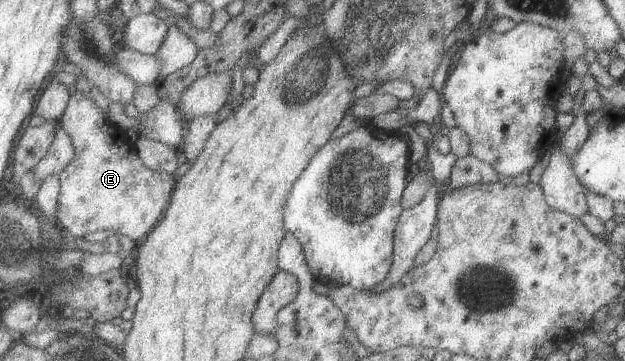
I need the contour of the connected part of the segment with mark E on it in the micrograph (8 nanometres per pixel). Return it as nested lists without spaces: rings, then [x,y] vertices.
[[[54,80],[51,85],[47,87],[44,91],[44,95],[40,98],[38,106],[36,108],[36,114],[41,115],[47,121],[62,121],[65,124],[65,128],[67,128],[67,132],[71,134],[74,138],[75,148],[77,148],[77,158],[63,170],[60,174],[61,180],[61,194],[59,196],[59,222],[60,225],[65,230],[65,235],[73,235],[79,238],[83,238],[85,235],[97,232],[98,230],[109,230],[111,233],[118,233],[119,235],[128,235],[135,242],[141,242],[141,240],[145,240],[148,236],[161,224],[162,219],[166,215],[166,211],[171,206],[173,197],[176,195],[176,188],[179,183],[176,176],[173,173],[165,173],[159,172],[157,170],[153,170],[149,168],[141,154],[139,154],[139,147],[131,138],[129,138],[129,134],[122,127],[119,127],[116,123],[111,121],[107,112],[91,98],[84,91],[77,91],[73,96],[71,95],[71,88],[69,85],[63,84],[63,82],[59,82],[59,80]]]

